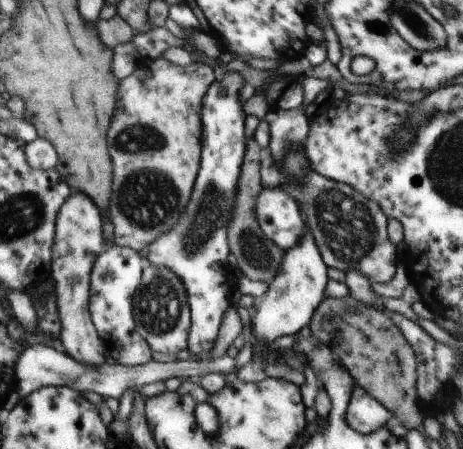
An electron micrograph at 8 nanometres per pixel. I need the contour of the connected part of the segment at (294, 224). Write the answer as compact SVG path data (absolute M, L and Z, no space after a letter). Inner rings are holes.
M280 185L262 188L255 198L254 210L262 233L284 252L303 238L305 224L301 209Z

